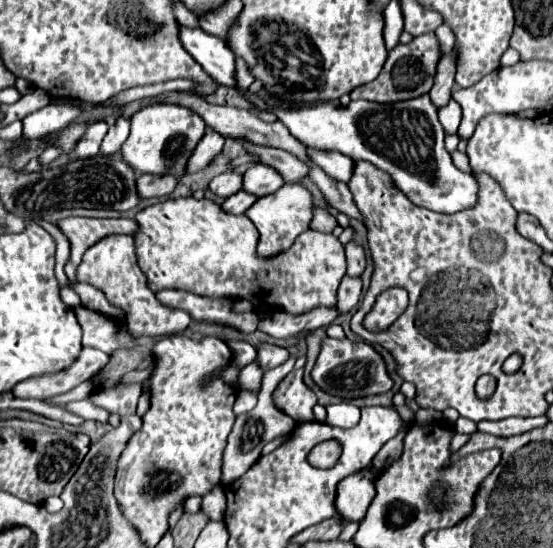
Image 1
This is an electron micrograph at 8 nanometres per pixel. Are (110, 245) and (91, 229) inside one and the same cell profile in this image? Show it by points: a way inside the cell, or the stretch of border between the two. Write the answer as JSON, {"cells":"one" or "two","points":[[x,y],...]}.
{"cells":"two","points":[[77,282],[76,271],[87,248],[90,248],[95,242],[102,240],[105,236],[115,235],[116,233],[133,235]]}

